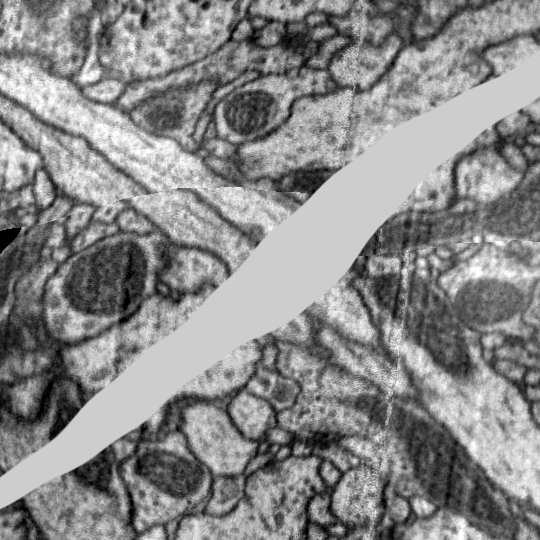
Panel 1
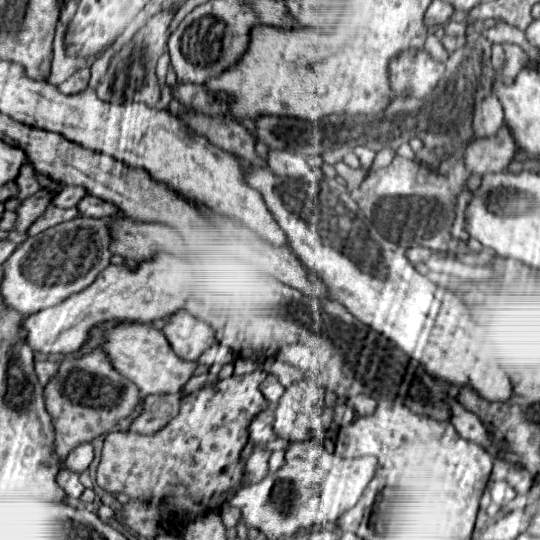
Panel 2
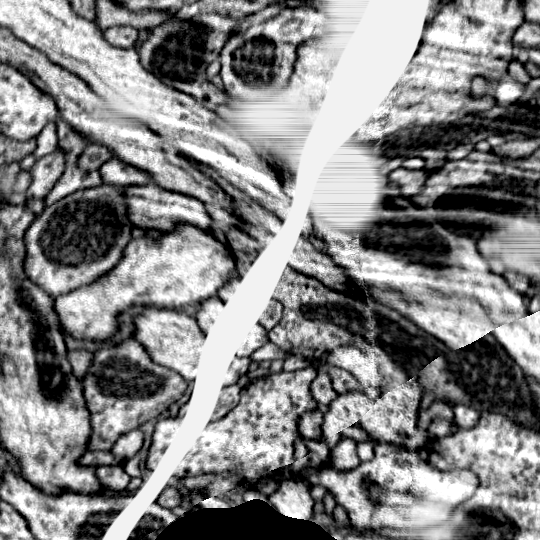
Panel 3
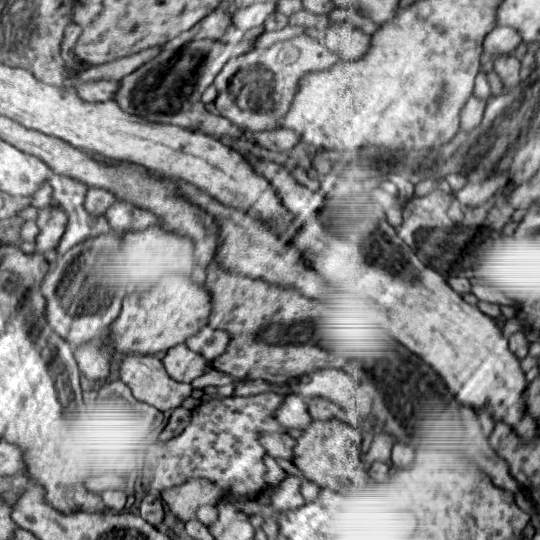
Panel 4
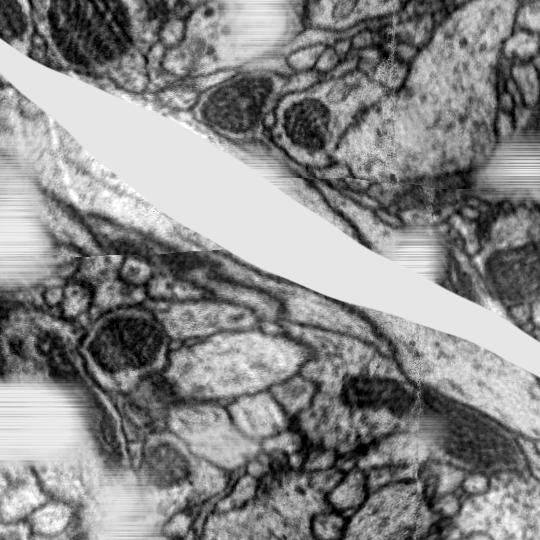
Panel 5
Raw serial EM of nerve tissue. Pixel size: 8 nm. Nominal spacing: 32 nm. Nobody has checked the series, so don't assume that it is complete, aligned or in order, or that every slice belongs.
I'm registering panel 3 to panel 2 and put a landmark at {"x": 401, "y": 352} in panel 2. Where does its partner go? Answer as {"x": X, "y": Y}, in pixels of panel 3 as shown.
{"x": 506, "y": 357}

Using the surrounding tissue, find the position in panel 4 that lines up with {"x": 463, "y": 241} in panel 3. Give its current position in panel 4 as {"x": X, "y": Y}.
{"x": 435, "y": 275}

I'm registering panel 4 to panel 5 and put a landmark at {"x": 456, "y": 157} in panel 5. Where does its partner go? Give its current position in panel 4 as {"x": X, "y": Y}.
{"x": 414, "y": 137}

